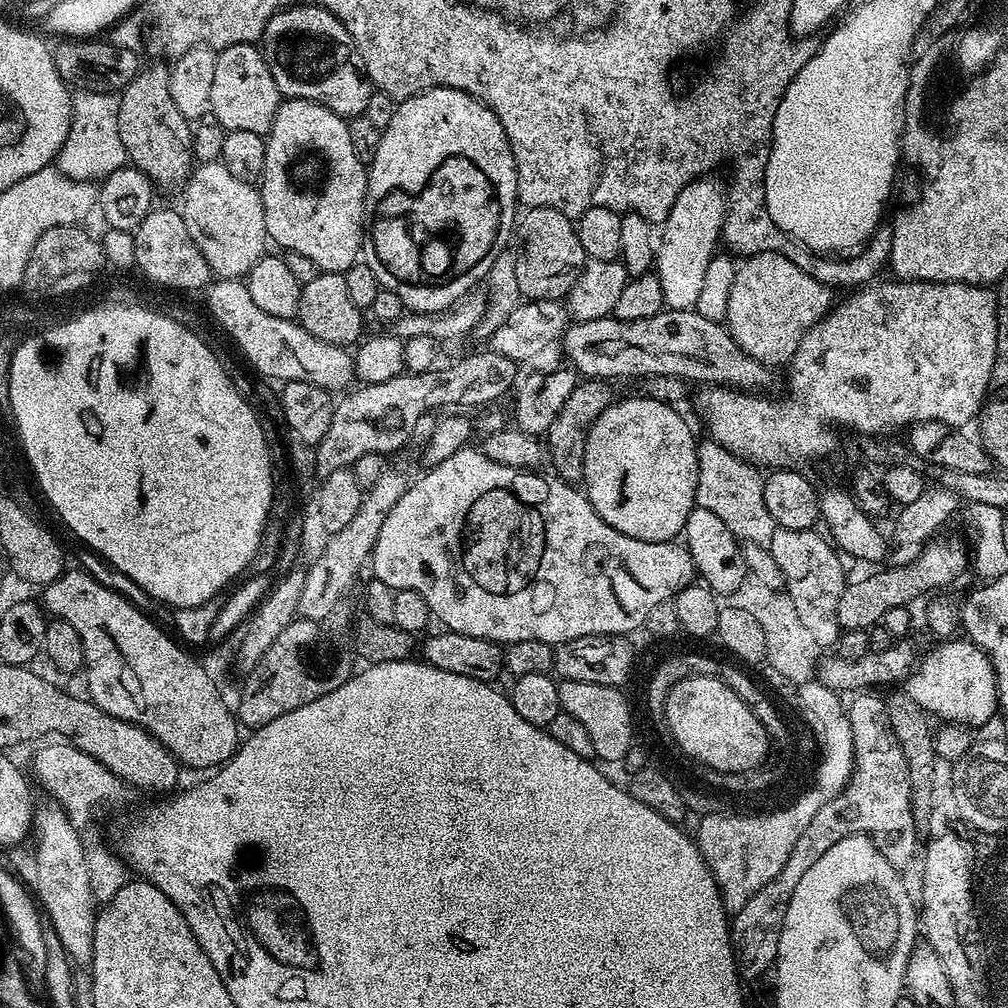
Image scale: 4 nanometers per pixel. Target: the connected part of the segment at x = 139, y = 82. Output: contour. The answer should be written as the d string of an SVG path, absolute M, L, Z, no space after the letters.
M160 64L141 67L140 73L119 93L118 134L126 146L131 167L145 172L153 185L183 185L192 175L192 124L170 98L170 71Z

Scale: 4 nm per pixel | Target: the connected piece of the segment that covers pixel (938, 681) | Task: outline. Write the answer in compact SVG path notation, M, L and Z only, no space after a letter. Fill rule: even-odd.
M967 638L945 639L936 645L937 648L919 657L914 671L903 681L902 691L929 717L941 716L941 721L949 724L973 726L995 717L1000 699L996 693L996 675L990 658Z

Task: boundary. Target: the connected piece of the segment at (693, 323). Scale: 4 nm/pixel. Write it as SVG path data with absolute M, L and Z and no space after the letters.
M669 309L652 318L636 322L622 322L616 317L590 319L571 323L560 340L567 360L579 375L587 379L615 380L630 377L632 380L650 375L674 375L687 382L706 386L725 386L739 388L741 391L765 391L772 380L773 372L767 365L750 358L742 351L727 327L717 320L704 318L693 309Z

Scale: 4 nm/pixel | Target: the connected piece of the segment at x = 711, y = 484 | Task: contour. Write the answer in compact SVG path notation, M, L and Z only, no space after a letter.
M711 438L701 439L697 443L698 486L696 487L696 505L710 510L730 527L737 539L745 543L767 545L776 532L777 525L764 519L763 511L763 475L753 464L740 460L730 454L720 443Z

